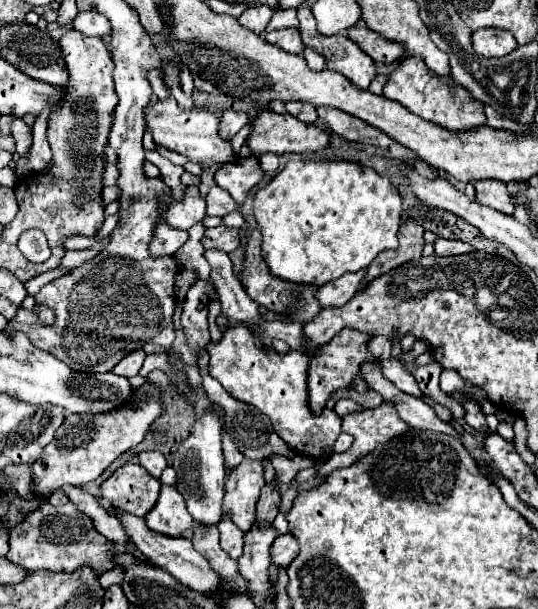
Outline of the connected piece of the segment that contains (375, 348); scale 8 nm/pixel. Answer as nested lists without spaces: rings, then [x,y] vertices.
[[[372,336],[372,340],[368,342],[368,350],[372,356],[378,354],[378,360],[392,358],[392,342],[386,336]]]

